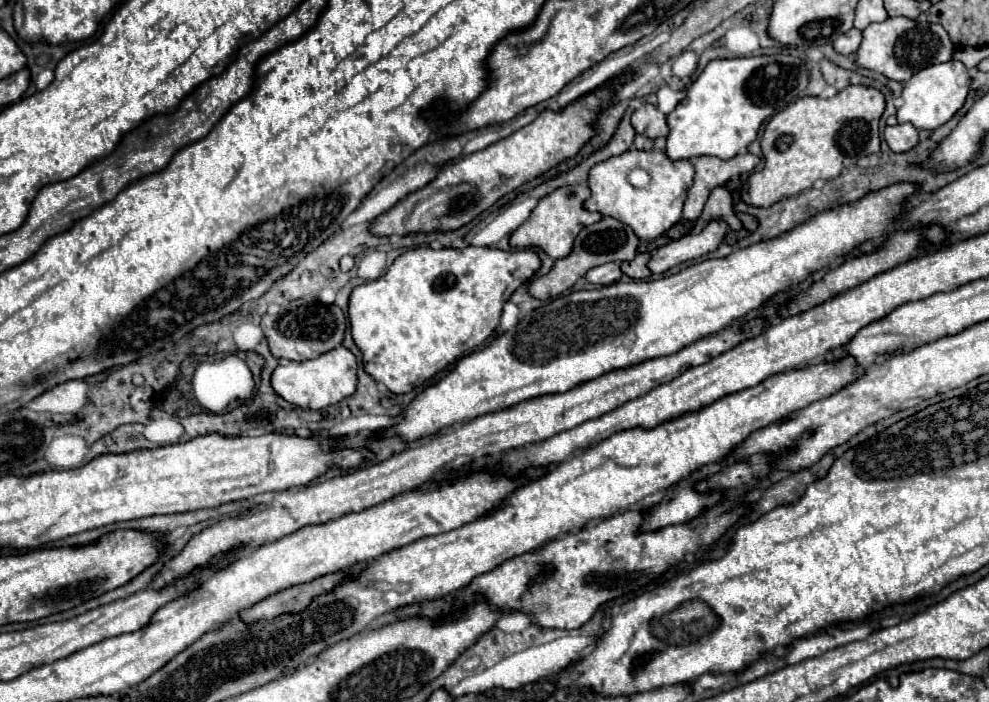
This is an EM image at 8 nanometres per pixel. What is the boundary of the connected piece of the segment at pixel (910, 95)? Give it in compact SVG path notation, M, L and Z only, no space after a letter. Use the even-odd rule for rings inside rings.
M961 61L937 63L917 71L905 85L903 85L903 105L897 109L899 123L913 123L917 129L937 129L947 123L965 103L969 93L969 75L967 67Z

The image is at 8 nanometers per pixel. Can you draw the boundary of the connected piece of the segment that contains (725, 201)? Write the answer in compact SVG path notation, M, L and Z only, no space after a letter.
M717 187L711 191L711 195L703 207L703 213L699 217L699 223L705 225L713 219L723 219L733 231L741 229L741 221L735 217L735 211L733 211L731 193L725 187Z

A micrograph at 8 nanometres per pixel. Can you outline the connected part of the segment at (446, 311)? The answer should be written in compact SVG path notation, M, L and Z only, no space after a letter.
M417 247L401 253L387 273L375 281L363 283L349 297L351 335L361 351L363 369L377 383L383 383L391 393L409 393L443 371L453 361L461 359L473 347L479 347L499 325L503 305L513 291L525 285L541 267L539 257L531 249L499 251L491 247L463 249L431 249Z

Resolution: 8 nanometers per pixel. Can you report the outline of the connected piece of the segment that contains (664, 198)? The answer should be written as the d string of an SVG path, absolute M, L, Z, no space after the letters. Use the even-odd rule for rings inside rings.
M631 149L613 159L607 159L605 163L597 163L589 171L591 197L583 203L583 207L587 211L599 211L601 215L613 217L629 225L635 231L635 235L643 241L653 241L655 237L661 237L665 231L669 231L681 219L685 191L689 191L689 183L693 183L693 165L689 161L671 161L665 153Z

